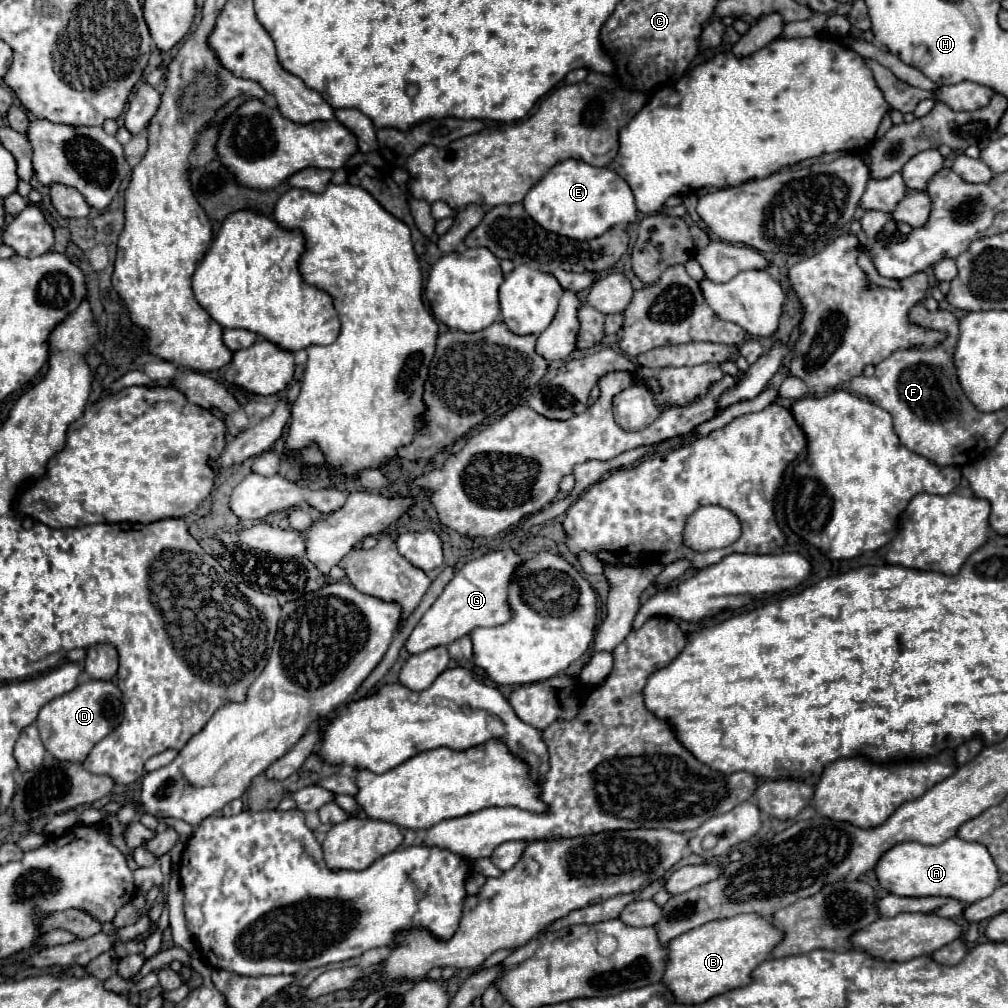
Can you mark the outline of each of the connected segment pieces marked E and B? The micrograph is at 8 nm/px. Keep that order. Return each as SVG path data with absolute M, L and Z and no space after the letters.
M565 159L553 165L545 177L525 195L525 211L547 231L587 241L601 237L615 225L629 225L637 219L633 193L625 179L609 167L593 167L579 159Z
M757 913L709 921L669 943L669 961L663 981L673 989L677 1001L685 1005L703 1003L715 995L749 985L753 969L771 957L771 951L781 939L783 931Z

